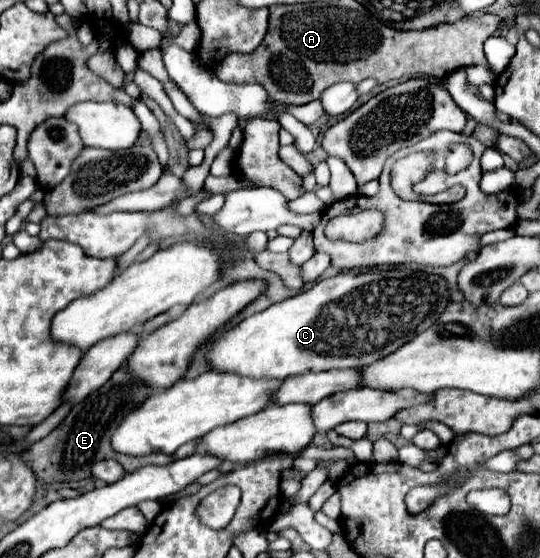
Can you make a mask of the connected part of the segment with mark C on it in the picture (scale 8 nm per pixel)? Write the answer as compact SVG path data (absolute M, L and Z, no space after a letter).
M390 269L390 271L368 271L368 273L340 273L318 281L308 291L274 303L262 313L246 317L240 325L224 331L212 345L208 353L208 363L212 369L222 373L238 373L244 377L270 377L286 379L296 373L290 371L328 371L328 369L348 369L348 367L368 367L374 361L394 353L406 341L418 337L418 333L430 329L434 321L446 311L450 303L448 283L434 273L422 269Z

